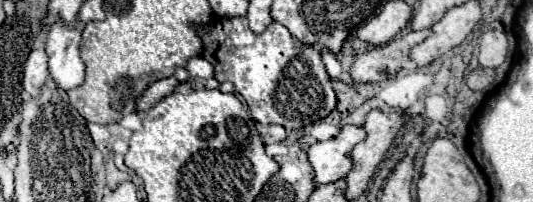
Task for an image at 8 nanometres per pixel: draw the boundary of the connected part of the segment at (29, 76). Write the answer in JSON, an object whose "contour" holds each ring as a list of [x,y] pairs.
{"contour":[[[33,49],[27,57],[25,69],[23,69],[23,89],[29,95],[37,95],[41,85],[47,81],[49,69],[47,69],[47,53],[43,49]]]}

